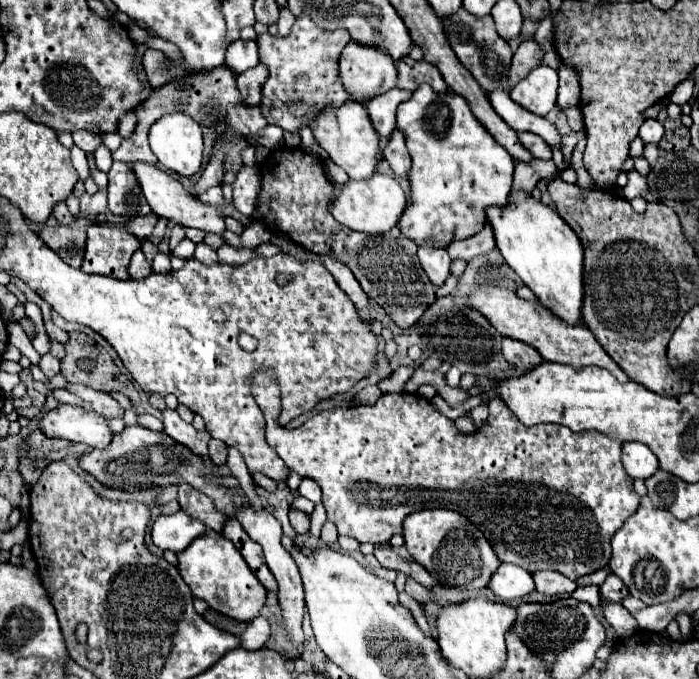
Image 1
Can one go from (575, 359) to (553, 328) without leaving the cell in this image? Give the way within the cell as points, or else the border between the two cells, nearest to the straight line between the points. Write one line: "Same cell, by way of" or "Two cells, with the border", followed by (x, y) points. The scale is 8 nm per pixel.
Same cell, by way of (566, 344)

